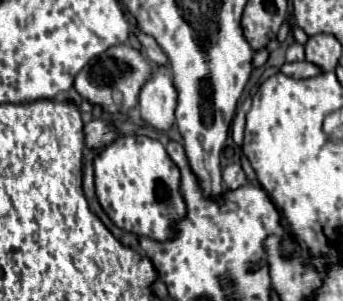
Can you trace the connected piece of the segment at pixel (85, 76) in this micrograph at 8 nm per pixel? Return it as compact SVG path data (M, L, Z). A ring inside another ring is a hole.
M128 44L112 46L110 50L100 54L100 58L92 58L92 62L88 62L84 70L80 70L80 74L74 78L74 88L78 90L80 96L88 98L90 104L100 104L106 112L126 114L128 110L134 108L138 100L138 92L142 84L150 78L150 74L152 68L138 50L134 50Z

